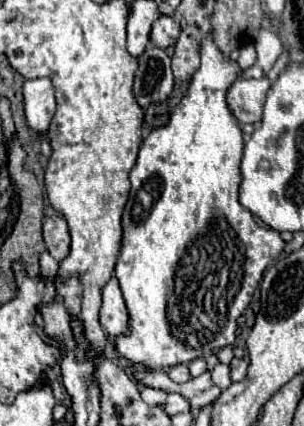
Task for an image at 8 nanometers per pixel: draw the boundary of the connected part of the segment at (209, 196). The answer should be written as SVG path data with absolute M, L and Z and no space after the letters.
M207 35L201 41L199 55L201 55L201 65L193 73L185 95L179 97L177 103L173 103L167 125L153 129L141 143L137 163L131 169L129 201L125 205L125 211L123 211L123 241L121 241L121 255L119 255L117 265L115 265L115 275L119 279L121 291L123 291L127 309L129 309L129 325L131 325L131 329L129 329L127 335L115 339L115 347L119 349L119 353L125 359L129 359L135 365L143 365L147 369L167 369L167 367L173 367L173 365L179 365L179 363L191 363L197 357L205 357L205 355L209 355L209 353L213 353L213 351L217 351L221 347L233 345L235 343L235 331L237 331L237 319L243 315L245 307L249 305L249 301L251 301L251 297L253 297L253 293L255 293L259 281L261 281L261 275L263 275L265 267L271 261L275 261L281 255L283 247L285 247L285 241L281 239L279 231L257 225L251 211L245 209L239 203L239 183L241 183L239 163L241 163L241 157L243 157L245 143L243 143L241 123L235 119L235 115L227 107L227 97L225 95L227 95L229 87L239 79L243 69L237 65L237 61L231 61L227 55L221 53L221 49L215 45L211 35Z

